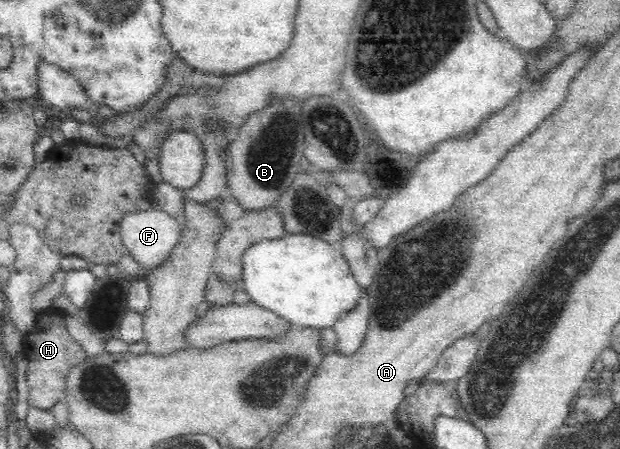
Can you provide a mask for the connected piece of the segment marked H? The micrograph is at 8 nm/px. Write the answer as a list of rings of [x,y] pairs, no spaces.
[[[58,315],[38,317],[30,335],[23,339],[22,351],[28,359],[26,383],[29,393],[29,405],[42,410],[50,410],[58,401],[65,399],[65,387],[69,369],[87,359],[87,352],[67,331]]]

